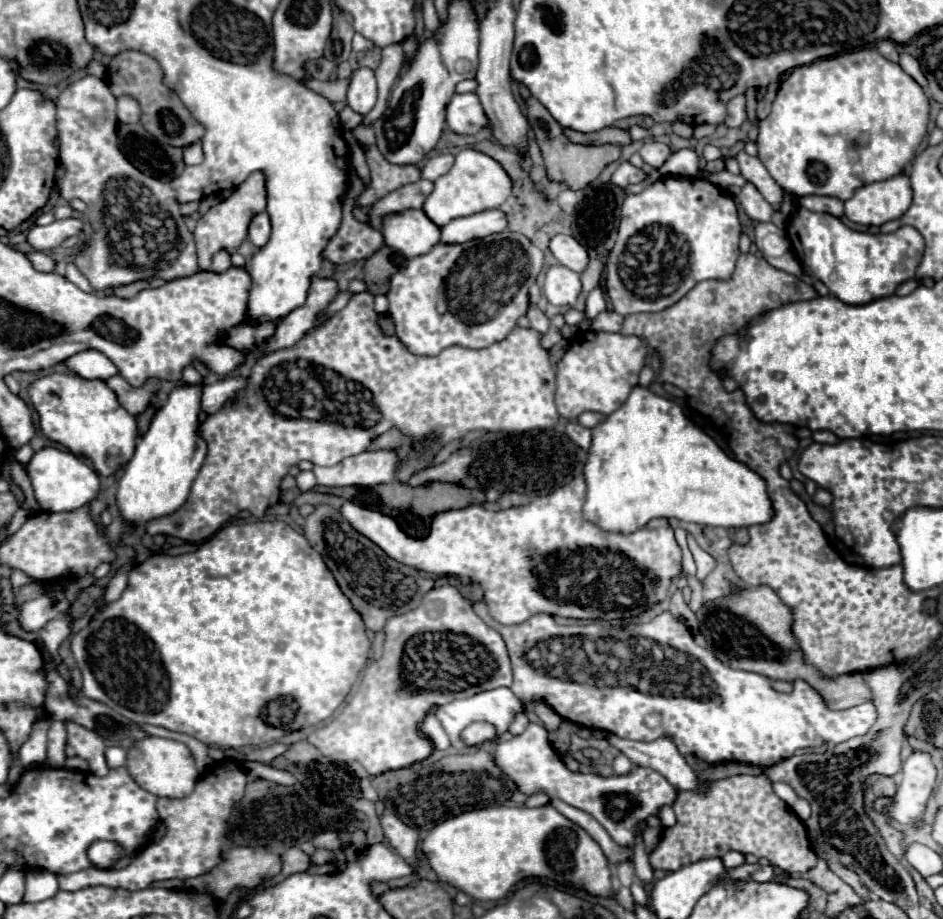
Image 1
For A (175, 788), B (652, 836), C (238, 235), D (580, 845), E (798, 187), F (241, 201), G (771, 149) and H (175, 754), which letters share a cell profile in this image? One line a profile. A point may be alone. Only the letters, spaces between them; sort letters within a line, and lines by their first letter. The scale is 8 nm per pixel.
A H
B
C F
D
E G

